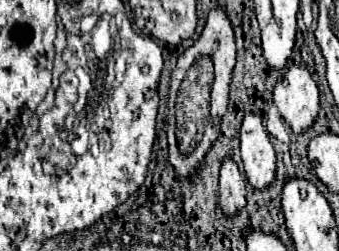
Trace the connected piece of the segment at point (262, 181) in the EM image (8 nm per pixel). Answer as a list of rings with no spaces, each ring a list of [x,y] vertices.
[[[253,113],[245,115],[241,125],[241,159],[247,181],[259,191],[269,189],[277,173],[275,149],[261,125],[261,119]]]

